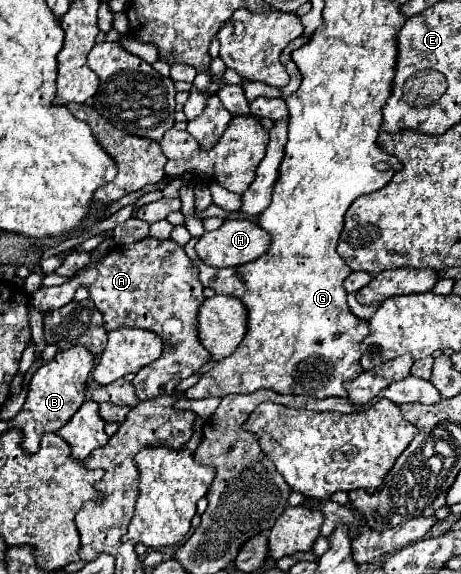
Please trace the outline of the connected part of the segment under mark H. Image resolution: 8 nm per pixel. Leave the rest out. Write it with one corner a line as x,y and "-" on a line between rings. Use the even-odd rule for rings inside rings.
228,218
224,220
224,224
218,230
212,232
204,232
200,236
200,240
196,242
194,250
198,254
198,258
214,268
234,268
234,266
242,266
246,262
252,262
254,258
262,256
268,250
270,244
270,236
252,220
246,218

